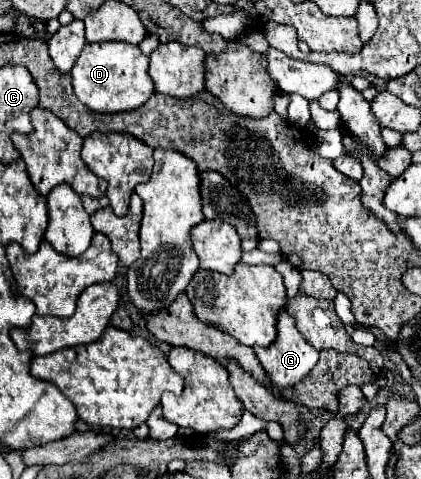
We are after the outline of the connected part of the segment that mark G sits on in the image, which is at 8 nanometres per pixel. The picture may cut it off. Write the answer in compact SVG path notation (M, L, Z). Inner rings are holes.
M283 310L279 314L279 330L277 330L275 342L269 348L259 348L257 346L255 354L257 354L261 366L263 366L263 370L267 374L267 382L273 388L277 388L277 390L291 388L297 382L301 382L311 372L311 368L317 364L317 360L319 360L319 352L301 336L301 332L295 328L295 322L287 314L287 310Z

